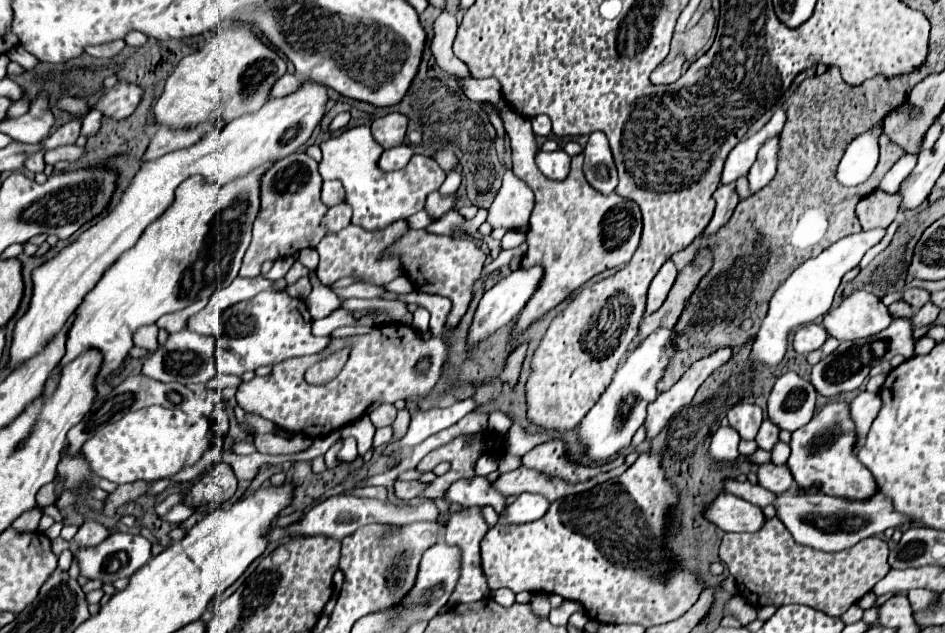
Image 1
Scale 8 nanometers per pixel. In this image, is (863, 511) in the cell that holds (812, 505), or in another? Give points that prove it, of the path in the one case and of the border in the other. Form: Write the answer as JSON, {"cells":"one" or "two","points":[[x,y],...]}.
{"cells":"one","points":[[837,507]]}

